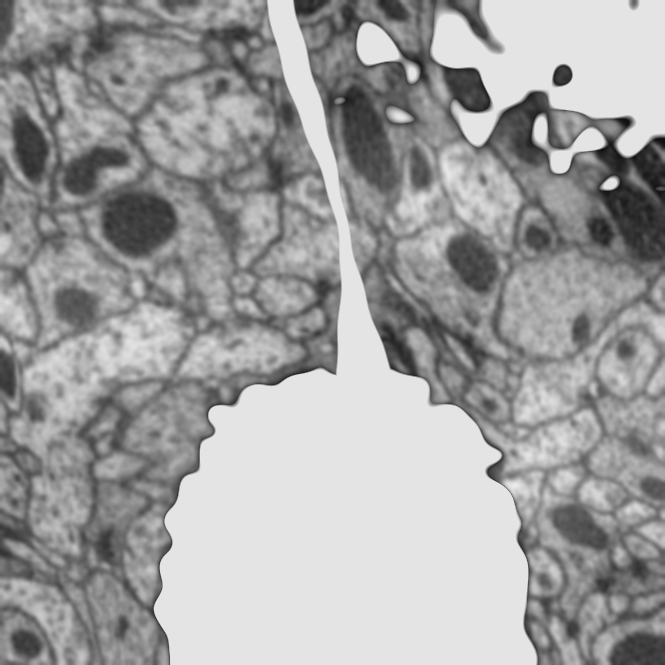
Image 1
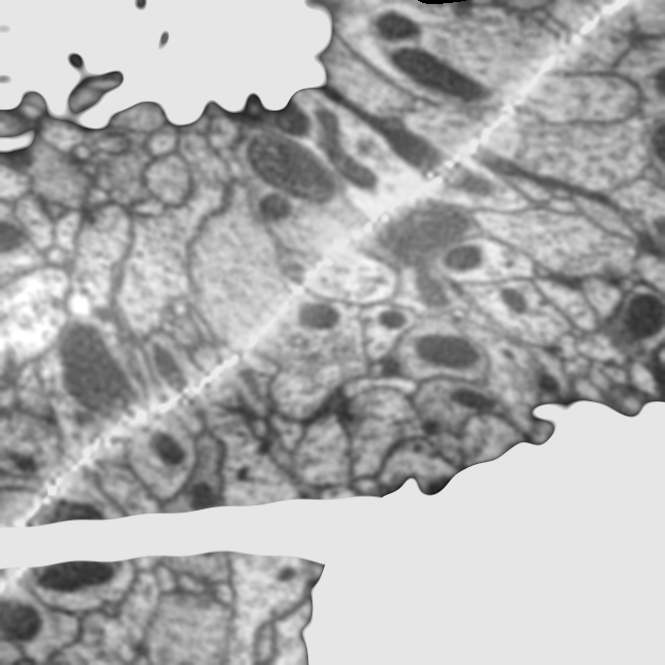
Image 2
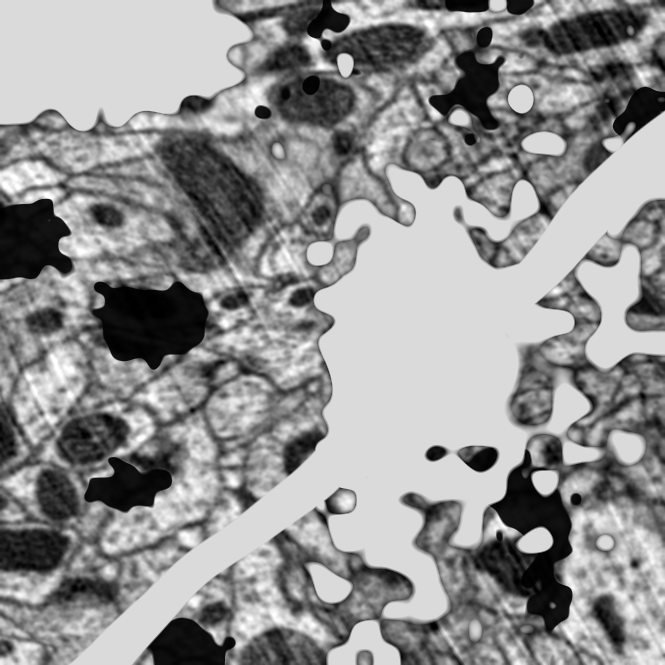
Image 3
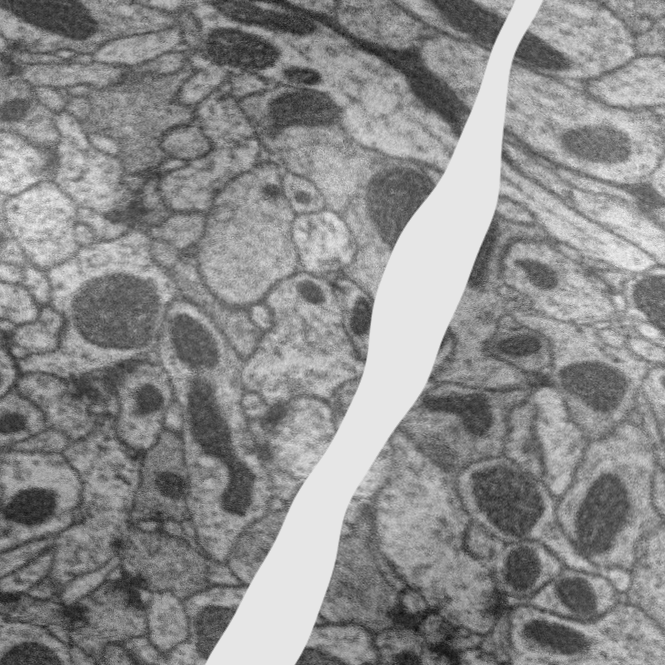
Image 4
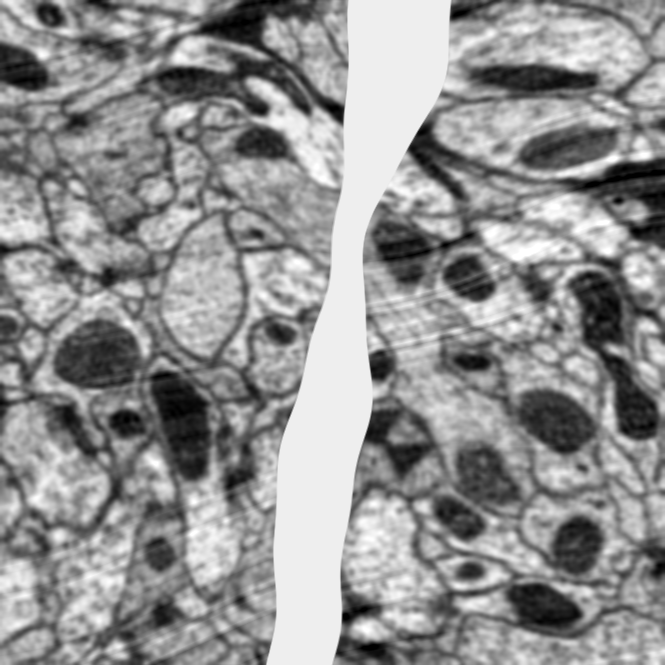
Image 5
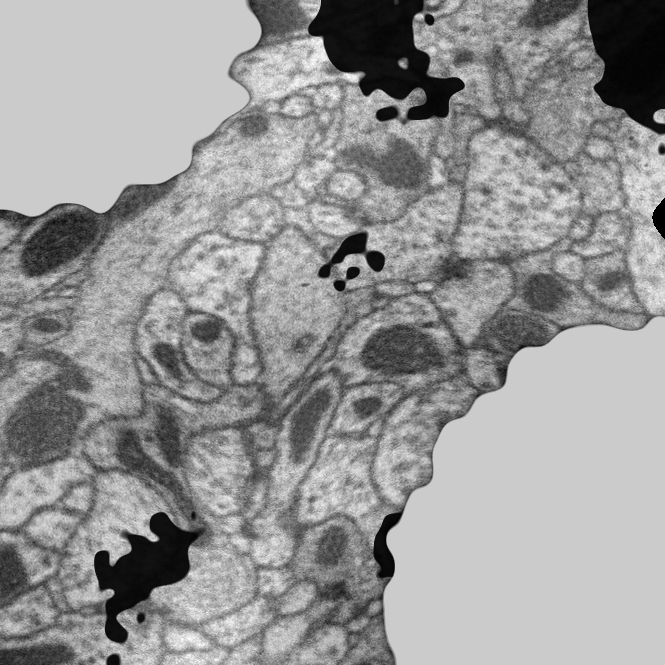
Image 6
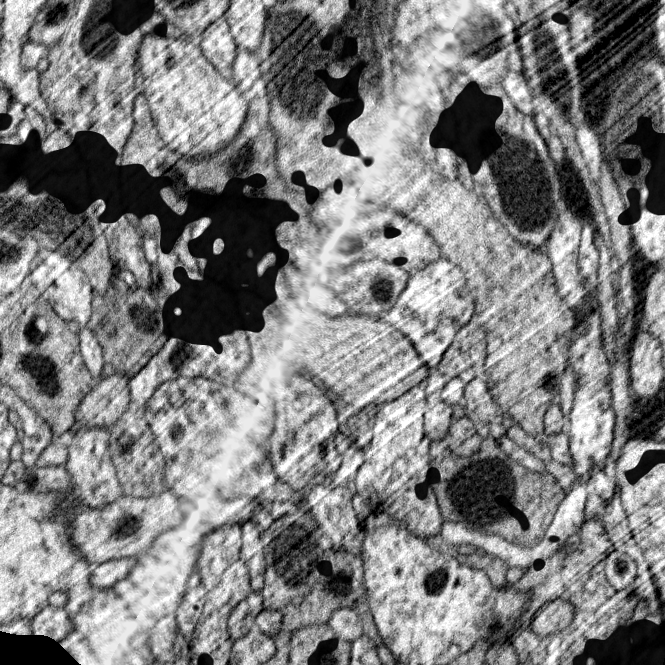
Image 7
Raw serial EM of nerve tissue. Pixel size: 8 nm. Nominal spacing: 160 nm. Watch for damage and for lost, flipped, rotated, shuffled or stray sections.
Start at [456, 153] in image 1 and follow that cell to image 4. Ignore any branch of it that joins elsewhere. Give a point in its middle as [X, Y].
[326, 241]

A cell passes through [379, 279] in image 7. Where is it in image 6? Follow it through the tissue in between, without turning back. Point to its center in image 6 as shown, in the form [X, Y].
[207, 344]

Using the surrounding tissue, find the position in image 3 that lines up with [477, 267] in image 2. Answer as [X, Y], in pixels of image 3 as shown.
[143, 203]

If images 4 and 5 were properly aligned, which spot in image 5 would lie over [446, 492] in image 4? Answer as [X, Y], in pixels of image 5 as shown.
[394, 500]

